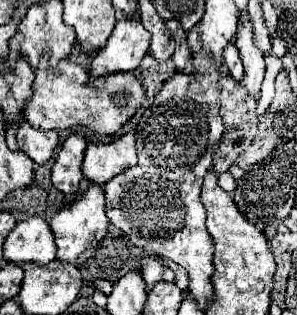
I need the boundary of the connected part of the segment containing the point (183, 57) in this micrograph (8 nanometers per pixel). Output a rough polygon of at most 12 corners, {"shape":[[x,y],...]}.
{"shape":[[182,28],[174,32],[176,70],[192,74],[192,54]]}

